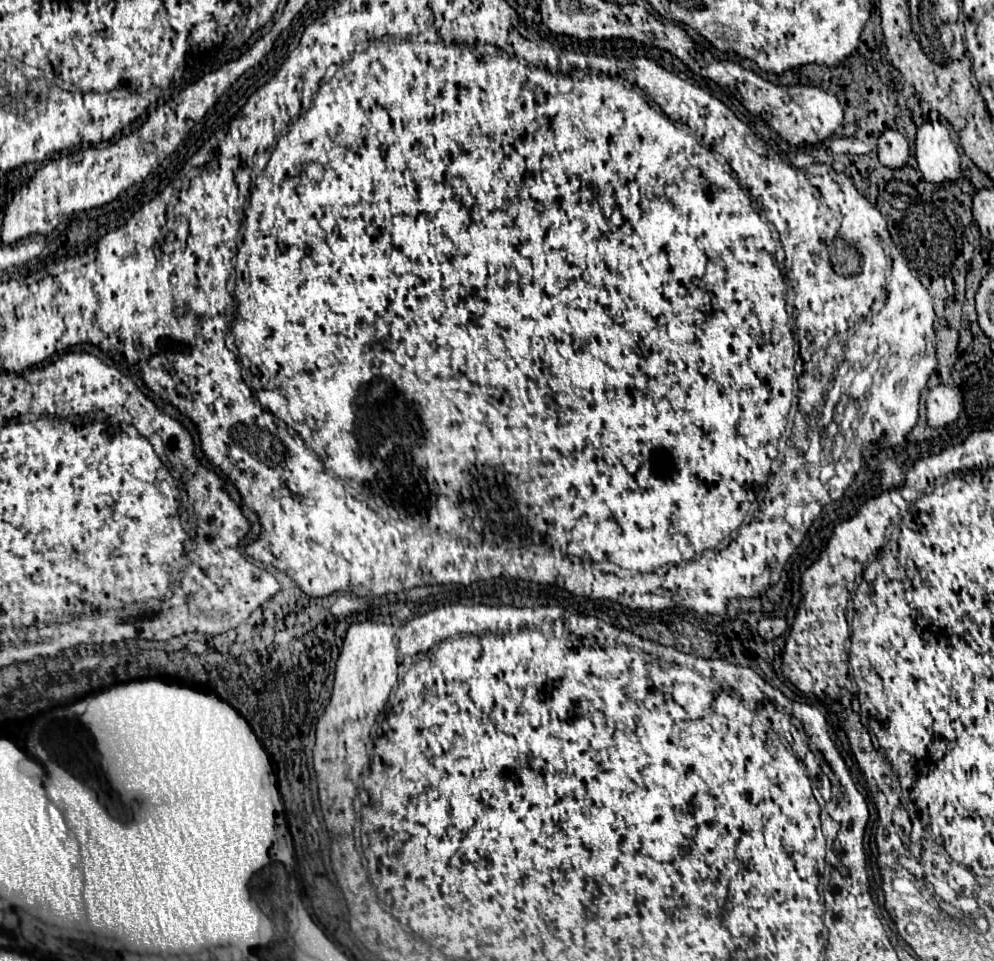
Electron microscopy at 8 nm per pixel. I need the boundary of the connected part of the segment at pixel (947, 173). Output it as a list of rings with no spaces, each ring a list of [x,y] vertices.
[[[925,122],[915,134],[915,158],[927,182],[943,184],[959,178],[959,154],[949,130],[939,122]]]

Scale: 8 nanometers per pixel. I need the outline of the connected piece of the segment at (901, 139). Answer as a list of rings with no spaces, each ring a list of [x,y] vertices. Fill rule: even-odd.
[[[885,130],[879,136],[879,162],[887,168],[901,168],[909,160],[909,144],[905,136],[897,130]]]

